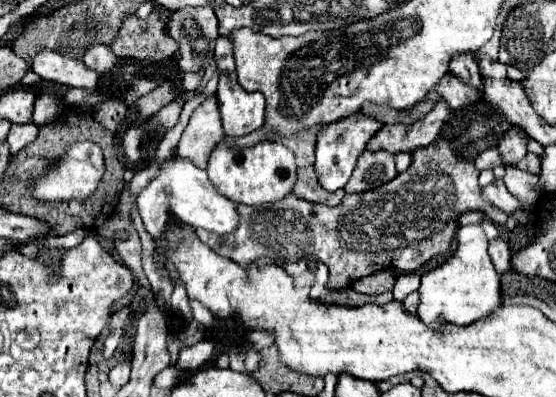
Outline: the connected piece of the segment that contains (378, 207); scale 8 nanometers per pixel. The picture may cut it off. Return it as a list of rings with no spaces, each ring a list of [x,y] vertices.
[[[488,112],[486,116],[476,116],[474,122],[470,124],[468,132],[460,140],[448,142],[448,140],[440,138],[434,144],[430,144],[428,148],[418,148],[412,154],[414,160],[406,172],[398,174],[392,182],[388,182],[376,190],[370,190],[364,194],[346,194],[342,198],[342,204],[336,208],[330,208],[324,204],[310,204],[310,202],[296,198],[294,194],[288,194],[280,202],[272,202],[272,204],[264,204],[264,206],[238,204],[240,226],[238,226],[236,234],[232,234],[232,236],[218,236],[208,230],[196,230],[196,234],[216,254],[230,258],[232,262],[236,262],[240,266],[250,266],[250,262],[254,262],[262,256],[272,258],[276,264],[296,262],[304,256],[314,256],[320,262],[324,262],[330,270],[330,276],[326,282],[328,290],[348,288],[354,280],[366,278],[378,270],[394,268],[396,264],[402,266],[402,262],[404,262],[404,272],[414,272],[422,264],[426,264],[430,258],[434,258],[438,254],[446,254],[450,250],[454,236],[456,236],[456,230],[458,230],[458,216],[460,214],[478,210],[478,212],[484,212],[494,224],[506,224],[508,214],[504,214],[502,210],[498,210],[496,206],[488,204],[482,198],[480,186],[478,186],[478,170],[474,168],[474,164],[462,160],[454,150],[458,144],[466,144],[470,140],[476,140],[476,138],[490,134],[492,126],[496,126],[500,120],[502,118],[492,112]]]

